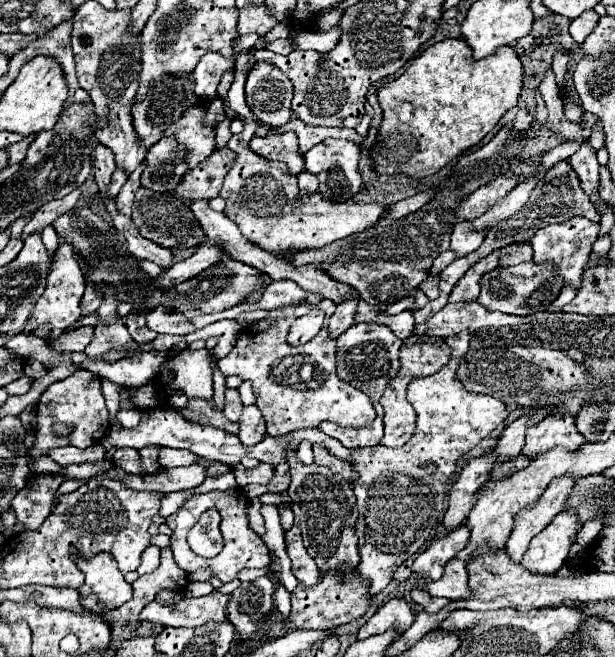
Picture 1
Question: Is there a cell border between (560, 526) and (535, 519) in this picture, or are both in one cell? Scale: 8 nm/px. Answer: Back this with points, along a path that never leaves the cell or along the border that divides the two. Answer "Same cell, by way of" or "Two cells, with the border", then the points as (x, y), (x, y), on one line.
Two cells, with the border (521, 563), (532, 538), (546, 528), (554, 519), (554, 516), (564, 511)

